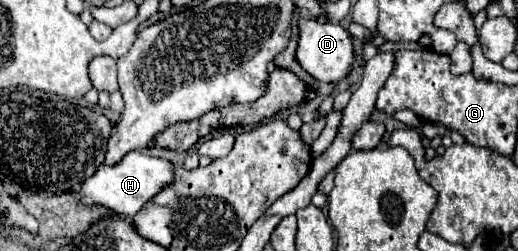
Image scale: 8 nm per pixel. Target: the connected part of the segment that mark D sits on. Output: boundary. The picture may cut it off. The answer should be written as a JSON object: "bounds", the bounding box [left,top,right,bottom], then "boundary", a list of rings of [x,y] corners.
{"bounds":[297,18,355,84],"boundary":[[[315,18],[301,20],[299,22],[299,48],[297,48],[297,60],[299,64],[317,80],[323,82],[333,82],[337,84],[343,80],[355,62],[355,52],[353,52],[353,42],[351,34],[341,26],[333,22],[317,22]]]}

